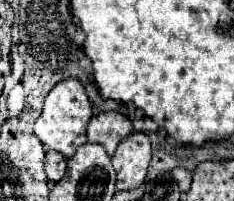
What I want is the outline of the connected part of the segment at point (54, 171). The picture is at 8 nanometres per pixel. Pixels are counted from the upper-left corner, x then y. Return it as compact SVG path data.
M49 151L47 159L45 159L45 173L49 177L49 181L59 181L65 175L65 167L67 167L67 159L61 157L59 153Z

